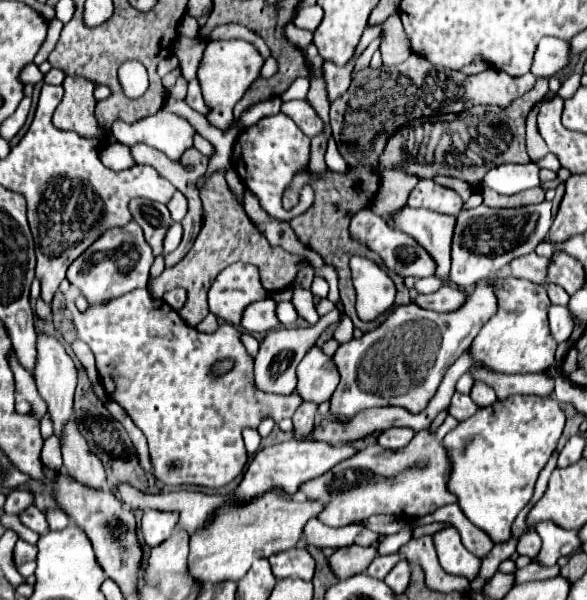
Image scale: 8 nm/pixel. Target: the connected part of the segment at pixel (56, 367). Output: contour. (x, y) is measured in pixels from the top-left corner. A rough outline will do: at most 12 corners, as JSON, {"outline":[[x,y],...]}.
{"outline":[[38,336],[36,386],[62,442],[76,368],[62,344]]}

